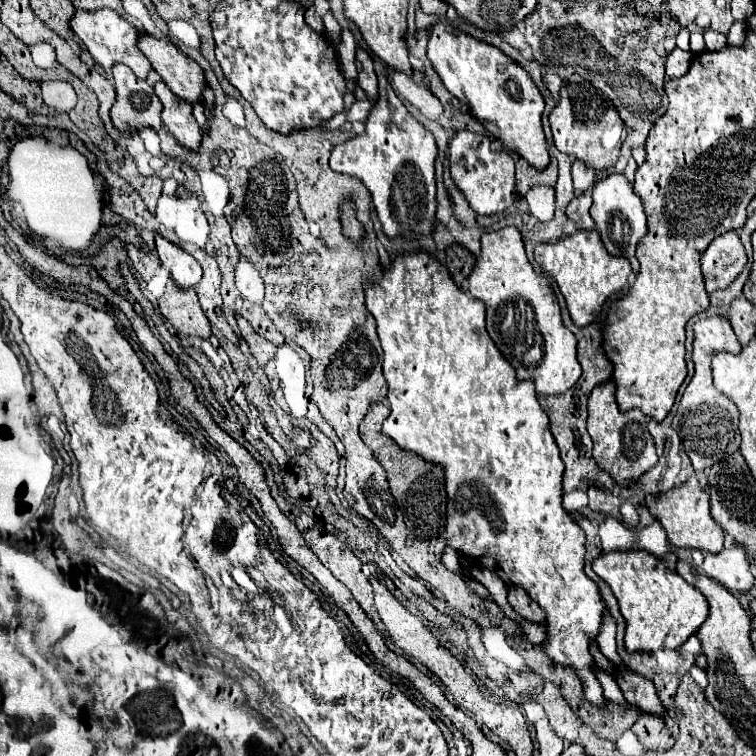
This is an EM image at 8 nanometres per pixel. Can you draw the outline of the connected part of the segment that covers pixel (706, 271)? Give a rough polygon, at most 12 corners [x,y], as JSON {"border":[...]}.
{"border":[[739,234],[717,236],[701,256],[707,292],[727,288],[747,264]]}

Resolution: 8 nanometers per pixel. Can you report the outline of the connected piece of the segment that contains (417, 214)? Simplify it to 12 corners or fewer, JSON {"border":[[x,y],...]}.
{"border":[[379,74],[363,134],[329,166],[371,192],[387,236],[435,222],[437,146]]}

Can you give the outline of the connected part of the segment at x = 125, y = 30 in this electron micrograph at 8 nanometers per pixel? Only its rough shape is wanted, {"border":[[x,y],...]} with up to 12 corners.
{"border":[[75,10],[71,30],[93,60],[153,70],[137,48],[137,28],[115,10]]}

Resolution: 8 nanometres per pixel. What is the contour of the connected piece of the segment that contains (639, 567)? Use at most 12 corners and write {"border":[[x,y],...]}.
{"border":[[645,550],[593,560],[627,652],[677,650],[709,604]]}

